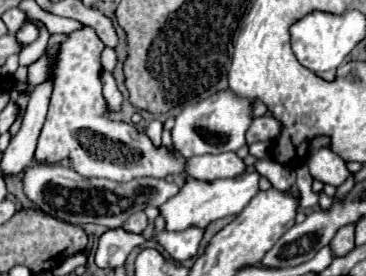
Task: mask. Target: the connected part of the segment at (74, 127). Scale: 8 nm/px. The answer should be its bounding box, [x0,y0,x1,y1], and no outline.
[36,26,190,182]

